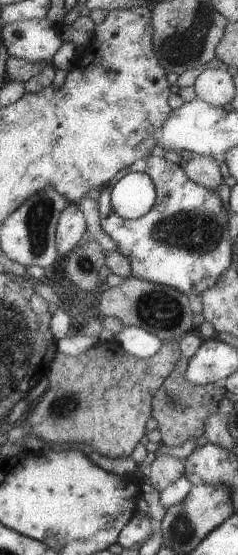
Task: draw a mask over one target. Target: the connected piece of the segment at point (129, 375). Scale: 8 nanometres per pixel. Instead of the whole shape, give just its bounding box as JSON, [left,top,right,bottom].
[26,339,181,459]

